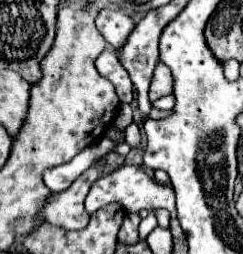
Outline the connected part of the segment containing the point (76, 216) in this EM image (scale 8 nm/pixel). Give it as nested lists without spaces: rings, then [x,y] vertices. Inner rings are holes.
[[[91,167],[83,175],[79,175],[67,191],[51,193],[39,221],[61,225],[65,229],[83,229],[89,223],[89,213],[83,207],[85,195],[89,193],[89,187],[103,175],[105,171]]]

